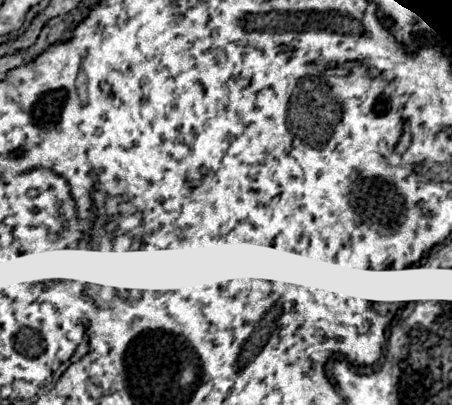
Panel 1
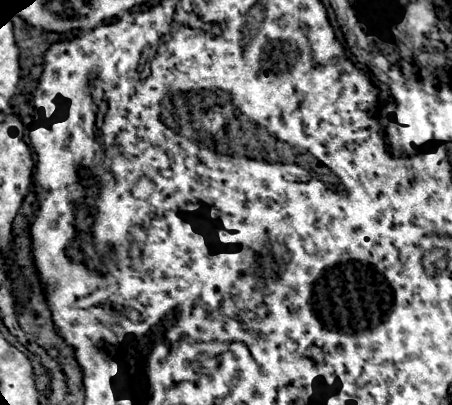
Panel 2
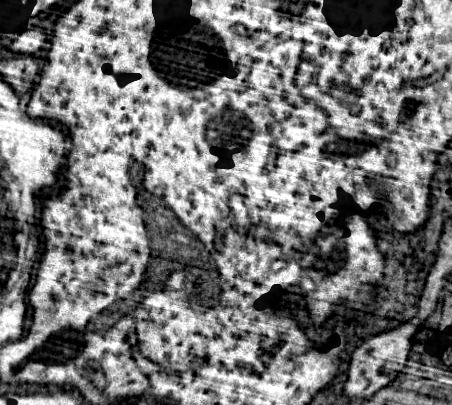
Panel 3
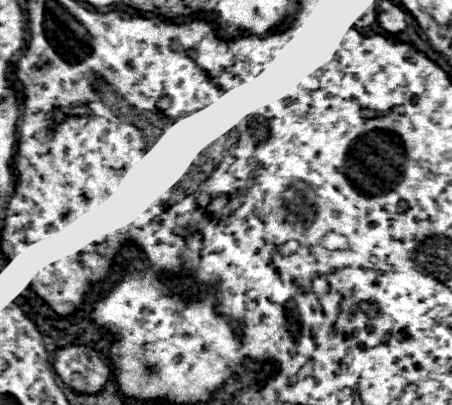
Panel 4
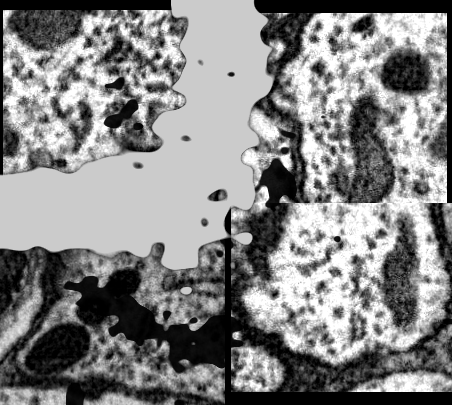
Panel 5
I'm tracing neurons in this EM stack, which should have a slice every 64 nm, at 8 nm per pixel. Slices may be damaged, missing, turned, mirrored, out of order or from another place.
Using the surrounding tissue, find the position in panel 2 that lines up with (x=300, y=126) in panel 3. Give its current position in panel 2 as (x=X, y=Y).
(x=216, y=308)

